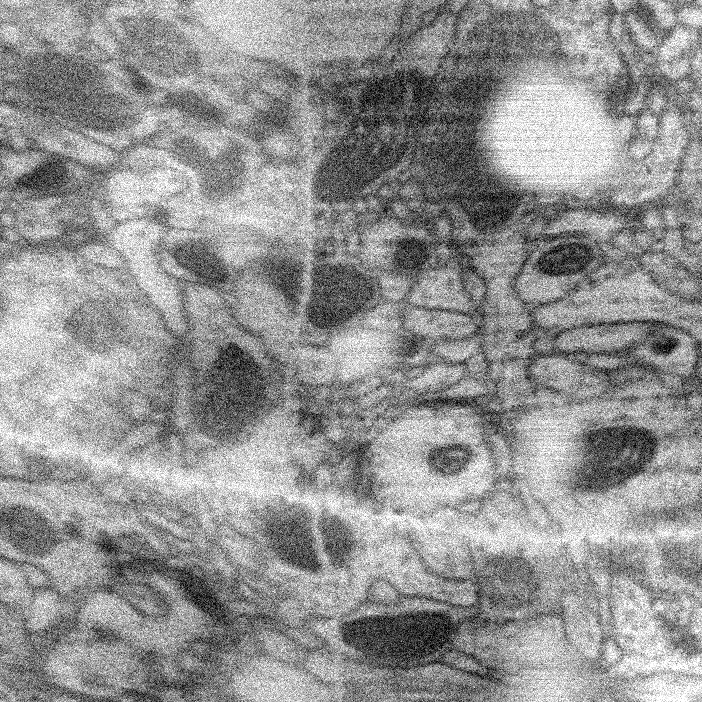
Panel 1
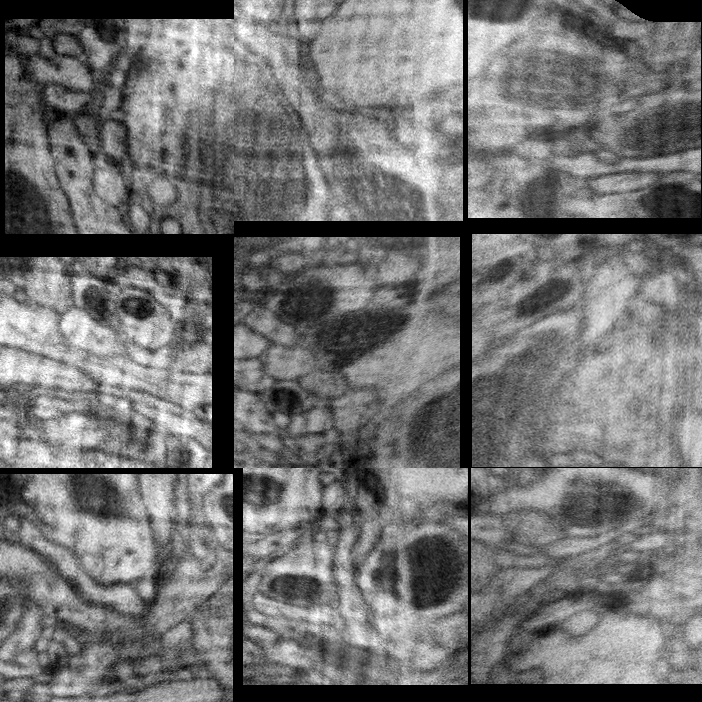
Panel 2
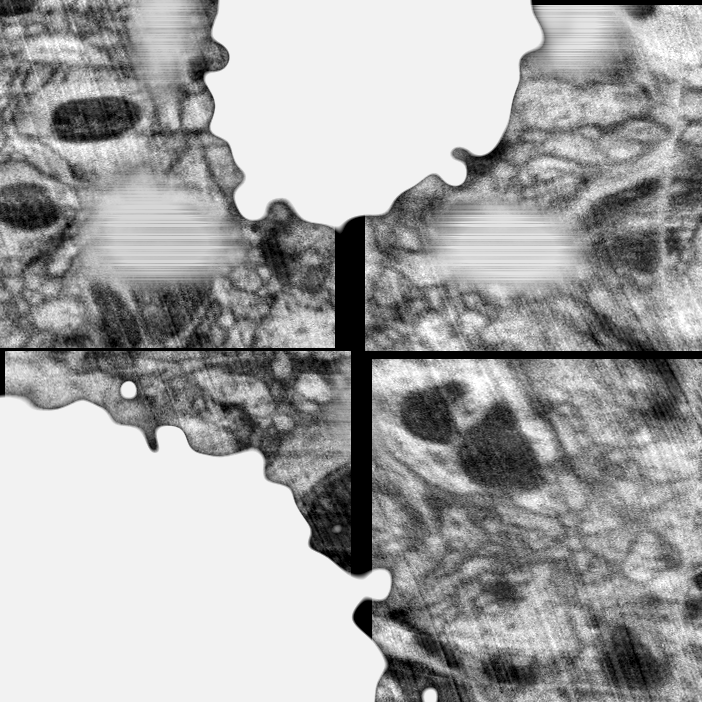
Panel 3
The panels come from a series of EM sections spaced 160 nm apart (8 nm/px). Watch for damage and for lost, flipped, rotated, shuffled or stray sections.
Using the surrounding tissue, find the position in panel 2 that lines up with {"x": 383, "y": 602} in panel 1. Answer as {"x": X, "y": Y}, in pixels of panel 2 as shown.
{"x": 356, "y": 630}

